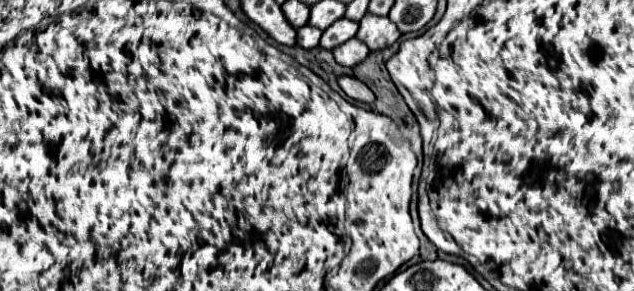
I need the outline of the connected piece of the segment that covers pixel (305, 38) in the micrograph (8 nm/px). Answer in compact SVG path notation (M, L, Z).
M304 25L302 29L298 29L298 45L304 47L304 49L318 47L320 37L322 37L322 31L314 29L312 25Z

